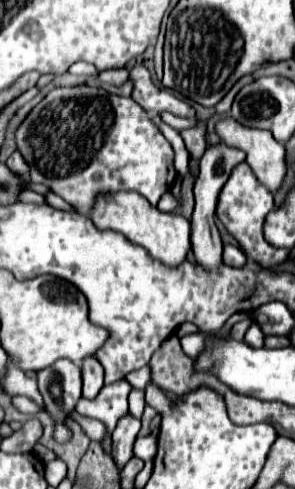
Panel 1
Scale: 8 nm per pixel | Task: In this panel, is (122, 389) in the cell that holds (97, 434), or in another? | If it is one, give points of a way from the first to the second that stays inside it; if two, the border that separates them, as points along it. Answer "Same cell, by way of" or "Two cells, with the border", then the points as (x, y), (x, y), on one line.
Two cells, with the border (75, 411), (78, 414), (81, 414), (82, 416), (99, 420), (102, 424), (104, 424), (105, 436), (104, 438), (102, 438), (102, 441), (100, 443)

